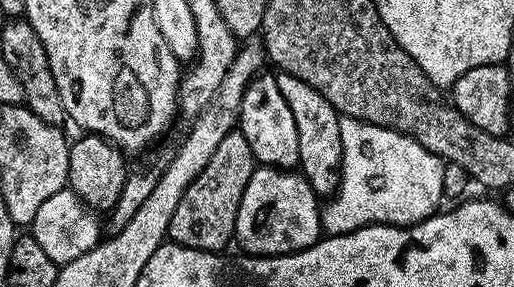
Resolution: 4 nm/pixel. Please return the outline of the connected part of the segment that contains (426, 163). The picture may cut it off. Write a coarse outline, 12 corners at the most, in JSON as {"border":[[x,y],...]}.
{"border":[[340,119],[323,233],[409,226],[444,200],[444,164],[411,136]]}

